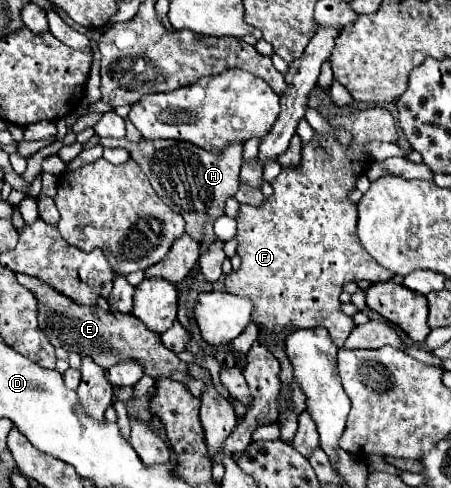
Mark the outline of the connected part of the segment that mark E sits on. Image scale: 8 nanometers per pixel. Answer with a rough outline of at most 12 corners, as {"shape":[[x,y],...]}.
{"shape":[[37,277],[39,327],[55,347],[109,369],[151,377],[191,377],[137,317],[77,305]]}

